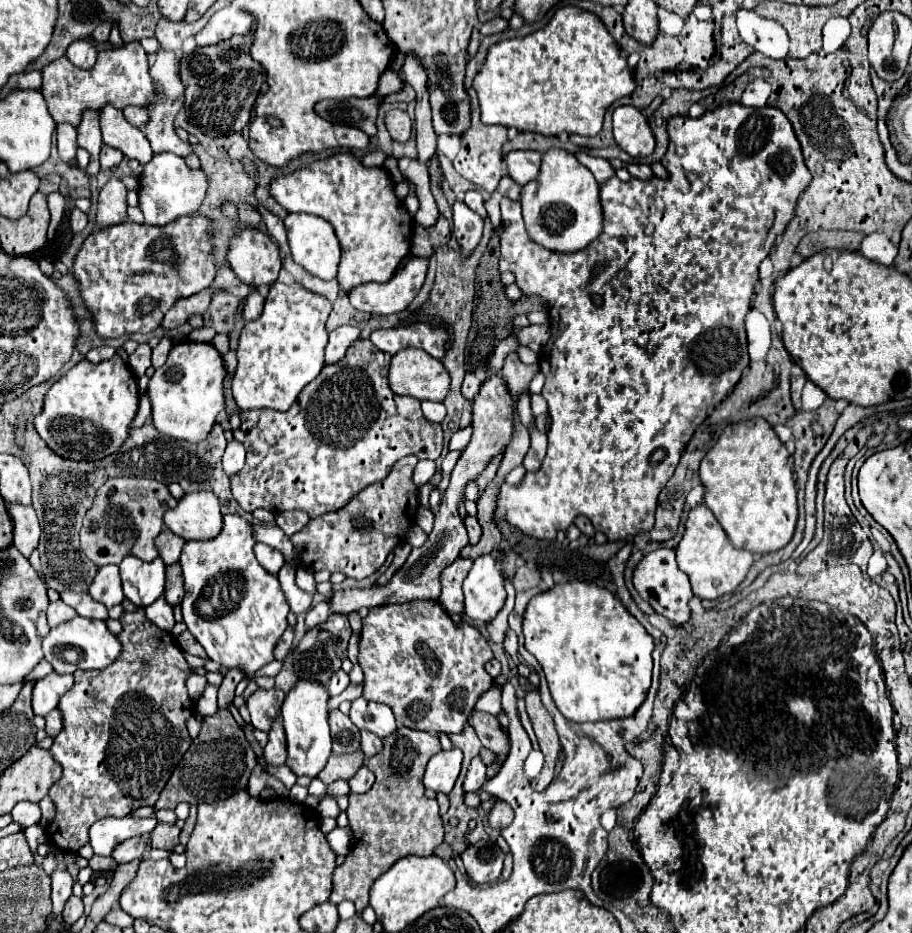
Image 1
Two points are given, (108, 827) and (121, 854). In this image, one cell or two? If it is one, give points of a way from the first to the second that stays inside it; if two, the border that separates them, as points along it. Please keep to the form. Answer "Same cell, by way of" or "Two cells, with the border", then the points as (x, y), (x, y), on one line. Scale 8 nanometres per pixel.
Two cells, with the border (111, 857), (114, 848), (118, 844), (121, 844), (124, 840), (129, 840), (130, 838), (136, 836), (148, 838)

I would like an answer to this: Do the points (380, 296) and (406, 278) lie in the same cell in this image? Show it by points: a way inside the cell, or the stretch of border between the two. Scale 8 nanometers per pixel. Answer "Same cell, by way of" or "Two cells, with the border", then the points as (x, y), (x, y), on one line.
Same cell, by way of (392, 285)

